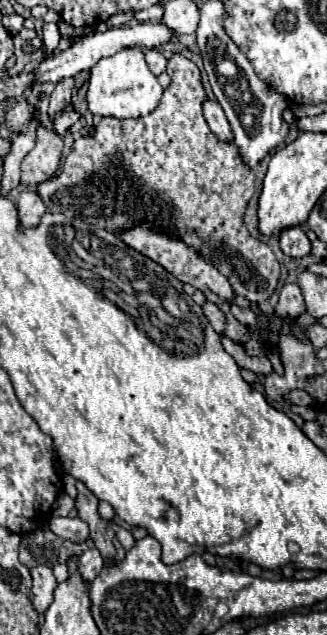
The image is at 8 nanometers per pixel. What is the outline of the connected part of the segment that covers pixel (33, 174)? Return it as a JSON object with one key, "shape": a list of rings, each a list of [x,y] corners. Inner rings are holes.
{"shape":[[[38,126],[36,146],[22,160],[22,184],[36,186],[54,176],[62,156],[62,136]]]}

